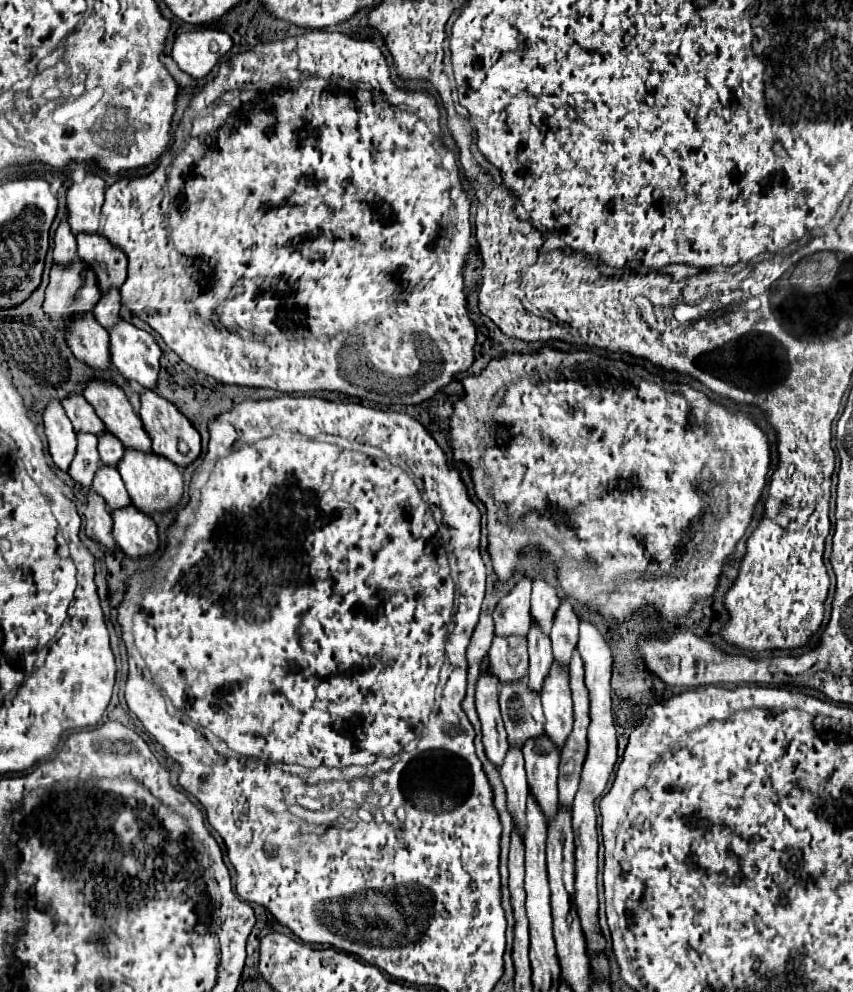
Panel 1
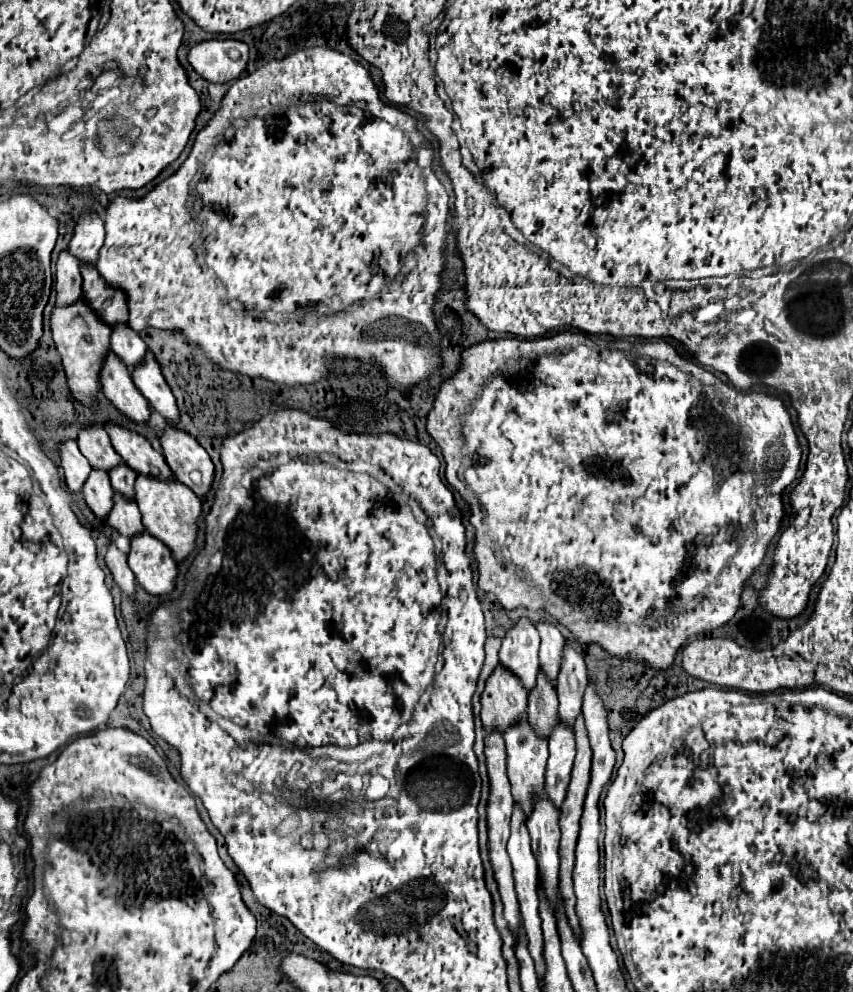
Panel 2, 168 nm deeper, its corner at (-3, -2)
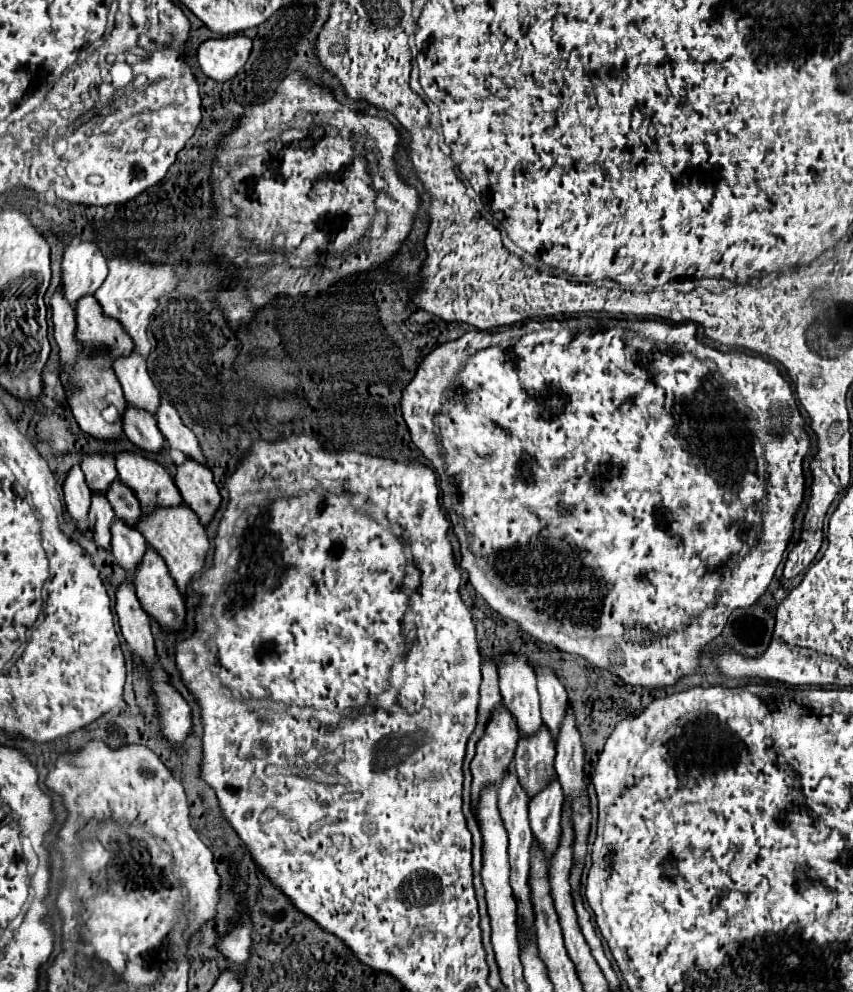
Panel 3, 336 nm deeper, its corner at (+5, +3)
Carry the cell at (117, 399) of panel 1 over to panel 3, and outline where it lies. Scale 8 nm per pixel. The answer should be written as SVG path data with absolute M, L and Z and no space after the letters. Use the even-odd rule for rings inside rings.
M121 451L115 461L119 479L135 491L145 513L153 511L153 507L183 503L173 477L155 459L137 451Z

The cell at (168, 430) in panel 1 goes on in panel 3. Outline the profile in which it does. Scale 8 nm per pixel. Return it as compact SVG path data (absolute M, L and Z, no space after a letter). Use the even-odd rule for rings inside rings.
M185 459L177 465L175 485L181 491L181 497L189 507L199 515L201 523L207 523L221 503L217 485L213 483L213 473L207 465L197 463L195 459Z

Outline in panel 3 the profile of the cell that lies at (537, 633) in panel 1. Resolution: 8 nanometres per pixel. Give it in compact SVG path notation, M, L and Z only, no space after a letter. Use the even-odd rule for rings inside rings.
M541 725L541 731L537 731L533 739L519 739L515 751L515 769L529 797L539 793L547 785L549 777L555 775L553 759L555 745L547 727Z

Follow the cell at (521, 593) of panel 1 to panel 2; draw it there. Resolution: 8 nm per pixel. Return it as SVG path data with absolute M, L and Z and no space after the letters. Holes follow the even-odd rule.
M519 620L515 628L507 632L499 650L499 664L515 674L523 688L533 690L537 686L539 672L539 632L529 620Z

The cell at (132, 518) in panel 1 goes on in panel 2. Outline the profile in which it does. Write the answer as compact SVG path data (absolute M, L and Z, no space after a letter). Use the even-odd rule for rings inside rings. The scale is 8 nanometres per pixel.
M147 532L139 534L131 542L129 568L133 570L137 584L151 596L167 596L175 590L177 564L165 544Z

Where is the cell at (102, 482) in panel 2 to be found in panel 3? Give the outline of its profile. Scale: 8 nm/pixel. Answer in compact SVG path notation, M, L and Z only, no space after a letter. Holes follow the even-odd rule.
M91 495L91 509L89 509L89 521L91 521L91 533L93 533L93 541L99 547L109 549L109 541L111 541L111 521L115 519L113 507L109 507L109 501L105 499L105 495Z

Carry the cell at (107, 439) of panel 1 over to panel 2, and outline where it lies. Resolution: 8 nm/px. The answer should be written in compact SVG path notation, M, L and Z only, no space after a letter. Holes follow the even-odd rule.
M121 464L119 468L113 468L113 472L109 472L111 478L111 486L115 488L115 492L119 492L125 498L135 498L135 478L137 474L127 466Z

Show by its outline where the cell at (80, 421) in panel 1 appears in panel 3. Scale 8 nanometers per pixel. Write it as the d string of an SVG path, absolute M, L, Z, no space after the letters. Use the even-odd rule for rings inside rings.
M103 453L83 455L81 469L85 473L85 481L87 481L89 489L99 491L99 493L105 493L107 487L117 479L117 469L115 469L113 457L103 455Z

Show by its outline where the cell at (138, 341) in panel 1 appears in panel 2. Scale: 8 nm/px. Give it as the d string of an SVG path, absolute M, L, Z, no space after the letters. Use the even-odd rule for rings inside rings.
M151 352L145 358L145 364L137 368L137 372L131 372L131 376L135 386L141 390L141 394L167 420L167 424L179 428L179 408L175 404L175 396L171 394L171 388L165 384L165 378L161 376L161 368Z

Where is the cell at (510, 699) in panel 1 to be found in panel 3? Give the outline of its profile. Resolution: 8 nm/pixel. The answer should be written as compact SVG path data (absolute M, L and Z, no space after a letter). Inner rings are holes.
M509 767L509 775L505 775L505 783L501 783L499 787L499 811L509 835L509 863L511 863L511 887L513 887L513 895L519 897L519 905L517 911L523 917L523 923L533 929L533 911L531 911L531 899L529 899L529 849L531 849L531 841L533 841L533 833L529 827L529 795L525 795L517 773L513 771L513 767Z

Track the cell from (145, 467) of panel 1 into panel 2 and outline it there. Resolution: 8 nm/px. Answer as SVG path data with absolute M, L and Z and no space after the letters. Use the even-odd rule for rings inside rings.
M137 476L135 482L137 488L137 506L143 516L143 526L145 532L167 544L171 550L173 558L177 562L183 562L193 550L197 542L197 518L201 516L201 500L181 482L177 480L167 480L159 482L157 478L149 476Z

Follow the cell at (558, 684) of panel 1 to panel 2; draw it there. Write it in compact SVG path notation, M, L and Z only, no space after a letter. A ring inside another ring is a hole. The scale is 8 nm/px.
M557 724L557 732L549 736L549 760L545 766L545 796L553 802L557 810L561 808L567 794L573 758L573 730L565 728L565 724Z

